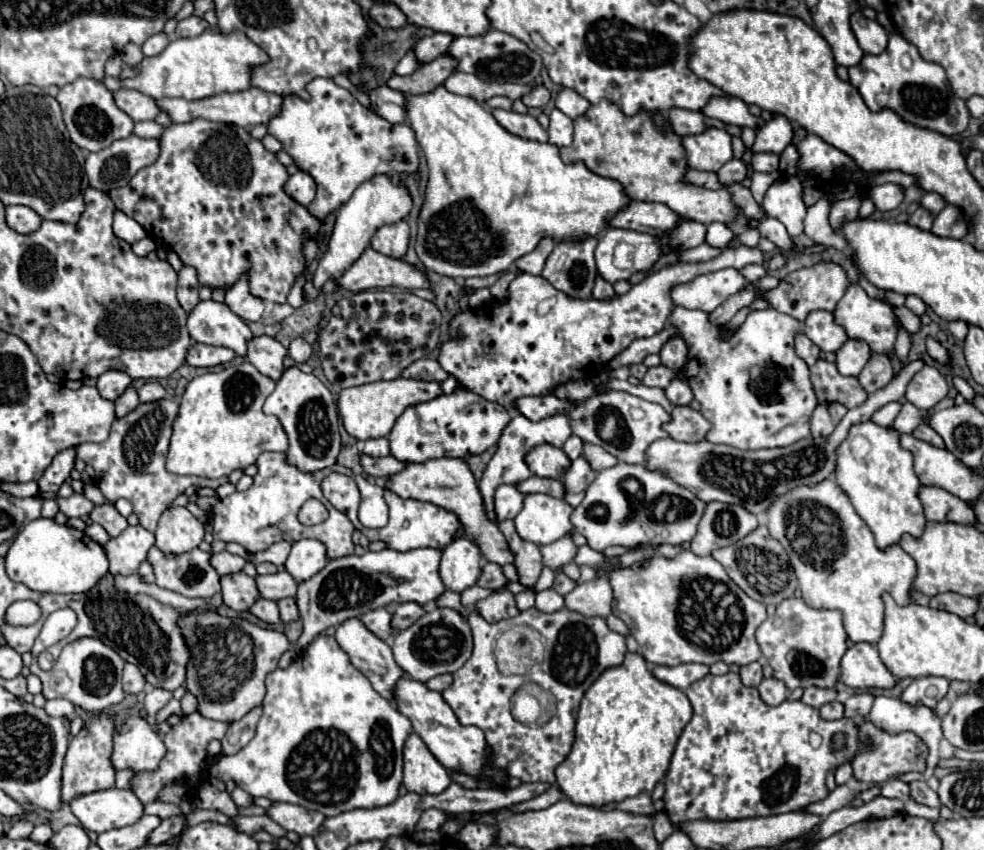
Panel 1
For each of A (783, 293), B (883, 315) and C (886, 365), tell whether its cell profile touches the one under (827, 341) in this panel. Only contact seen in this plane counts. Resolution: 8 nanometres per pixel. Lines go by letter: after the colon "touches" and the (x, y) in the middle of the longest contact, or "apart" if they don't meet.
A: touches (815, 310)
B: touches (840, 324)
C: apart

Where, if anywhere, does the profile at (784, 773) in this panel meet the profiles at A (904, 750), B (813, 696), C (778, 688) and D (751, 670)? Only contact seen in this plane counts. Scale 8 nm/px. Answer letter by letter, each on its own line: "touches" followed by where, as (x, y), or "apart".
A: touches (859, 741)
B: touches (808, 704)
C: touches (766, 702)
D: touches (745, 684)

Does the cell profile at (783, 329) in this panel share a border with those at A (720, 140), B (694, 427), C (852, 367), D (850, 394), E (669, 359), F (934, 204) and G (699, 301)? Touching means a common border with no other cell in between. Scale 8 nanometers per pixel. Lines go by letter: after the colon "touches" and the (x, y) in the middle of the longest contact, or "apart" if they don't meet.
A: apart
B: touches (707, 421)
C: apart
D: touches (813, 386)
E: touches (687, 347)
F: apart
G: touches (692, 309)

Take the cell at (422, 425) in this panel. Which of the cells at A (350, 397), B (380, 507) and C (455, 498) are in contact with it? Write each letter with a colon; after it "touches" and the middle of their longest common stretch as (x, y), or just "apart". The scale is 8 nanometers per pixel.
A: touches (411, 406)
B: apart
C: touches (436, 458)

